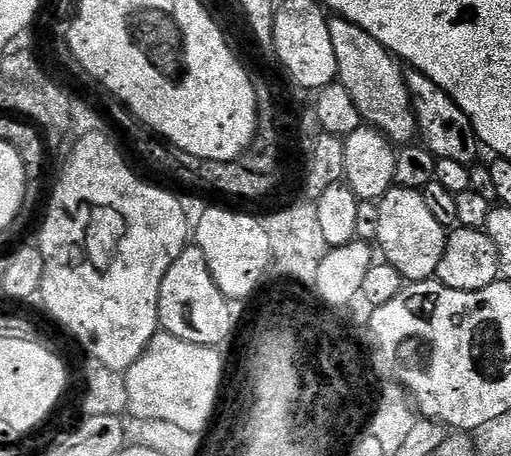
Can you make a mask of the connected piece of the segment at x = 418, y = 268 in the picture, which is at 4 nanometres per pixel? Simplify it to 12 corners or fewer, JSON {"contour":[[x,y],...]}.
{"contour":[[421,191],[378,204],[376,241],[403,281],[432,280],[447,229]]}

